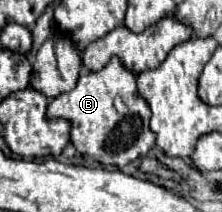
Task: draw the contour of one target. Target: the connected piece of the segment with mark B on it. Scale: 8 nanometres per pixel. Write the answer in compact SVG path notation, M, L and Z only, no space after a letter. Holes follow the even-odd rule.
M117 56L111 58L111 62L103 70L97 70L97 72L85 70L79 76L77 86L73 90L63 92L57 98L53 98L47 110L47 118L71 120L73 122L71 144L75 144L75 148L81 154L105 166L107 164L125 166L137 158L143 158L155 146L155 138L157 138L157 134L149 130L151 110L145 98L139 96L135 74L127 70ZM117 98L125 102L127 114L121 114L115 108Z

